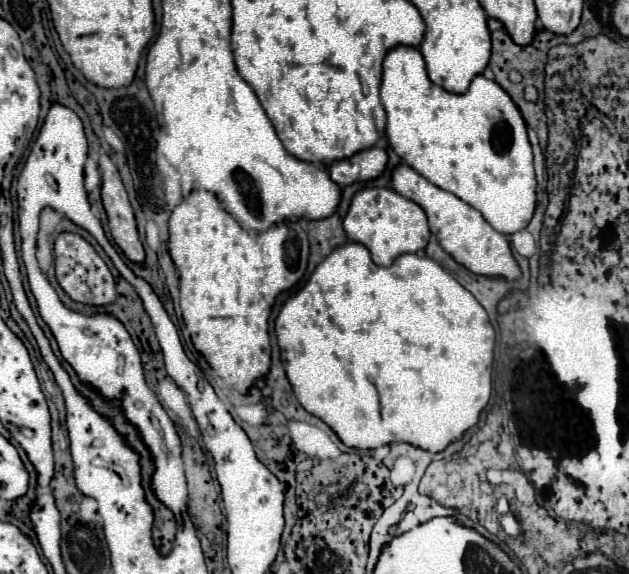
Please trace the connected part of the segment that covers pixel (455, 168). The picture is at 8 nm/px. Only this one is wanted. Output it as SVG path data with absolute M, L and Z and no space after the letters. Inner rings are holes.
M395 46L387 52L383 60L381 104L387 112L387 140L405 164L409 164L413 170L425 176L431 184L455 194L469 206L477 208L483 214L483 218L501 234L513 234L529 224L537 202L533 152L519 108L495 80L489 80L483 74L479 74L473 78L467 92L447 92L445 88L429 80L425 60L419 48Z

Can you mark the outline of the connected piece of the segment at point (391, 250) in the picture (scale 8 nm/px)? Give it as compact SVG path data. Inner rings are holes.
M361 188L343 218L343 228L353 242L361 242L379 266L391 266L399 254L419 252L429 242L427 216L413 200L397 194L393 188Z

